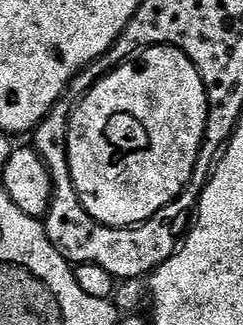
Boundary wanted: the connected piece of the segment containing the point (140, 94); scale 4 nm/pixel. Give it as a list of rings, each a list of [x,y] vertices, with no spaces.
[[[155,45],[140,50],[130,61],[120,64],[111,73],[100,77],[99,81],[91,88],[86,96],[76,105],[70,117],[70,127],[67,129],[67,158],[70,163],[71,178],[74,187],[78,192],[79,201],[95,221],[105,226],[115,228],[137,227],[170,203],[173,199],[183,193],[189,179],[196,167],[196,160],[199,157],[200,147],[203,145],[204,131],[208,121],[208,95],[205,91],[204,81],[184,52],[172,45]]]

